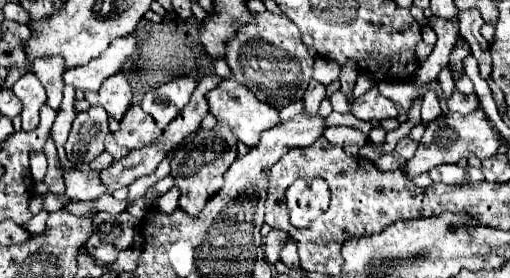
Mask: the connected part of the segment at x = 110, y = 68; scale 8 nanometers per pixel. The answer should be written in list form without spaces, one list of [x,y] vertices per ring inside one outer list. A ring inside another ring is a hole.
[[[129,34],[125,38],[117,38],[111,42],[111,46],[95,60],[91,60],[87,66],[69,68],[63,74],[63,82],[71,84],[77,90],[97,90],[101,82],[121,70],[121,66],[129,60],[129,56],[135,52],[137,36]]]

